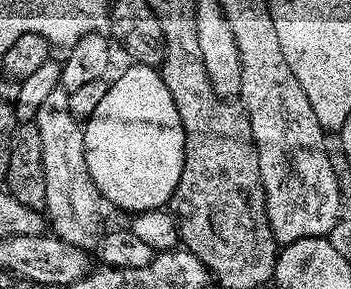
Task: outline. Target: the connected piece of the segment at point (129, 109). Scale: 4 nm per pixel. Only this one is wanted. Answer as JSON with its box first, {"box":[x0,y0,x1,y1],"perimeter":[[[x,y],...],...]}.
{"box":[84,63,185,213],"perimeter":[[[133,63],[116,80],[110,82],[103,102],[95,113],[84,120],[85,156],[87,169],[95,185],[105,197],[106,204],[122,207],[128,213],[155,211],[164,208],[172,200],[179,185],[179,173],[183,173],[185,160],[185,134],[179,121],[179,109],[171,101],[171,92],[163,85],[163,77],[156,67]]]}

